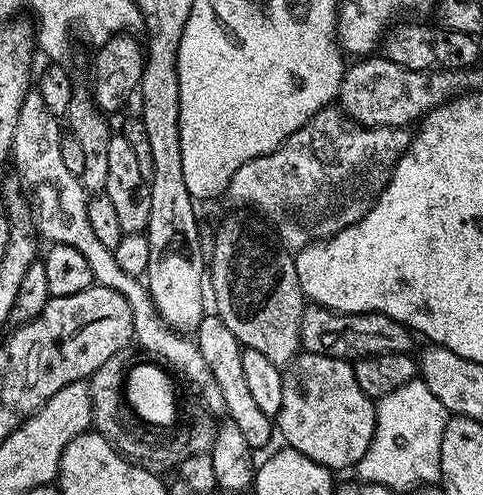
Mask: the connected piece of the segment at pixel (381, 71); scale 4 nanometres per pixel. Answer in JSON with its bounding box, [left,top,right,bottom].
[336,54,467,128]

